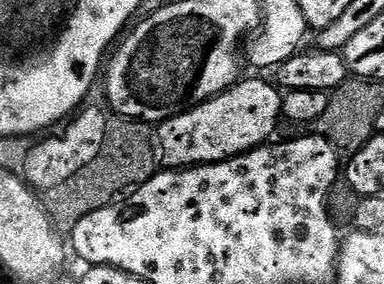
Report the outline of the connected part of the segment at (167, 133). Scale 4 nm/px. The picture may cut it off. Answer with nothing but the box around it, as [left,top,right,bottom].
[154,79,282,169]

